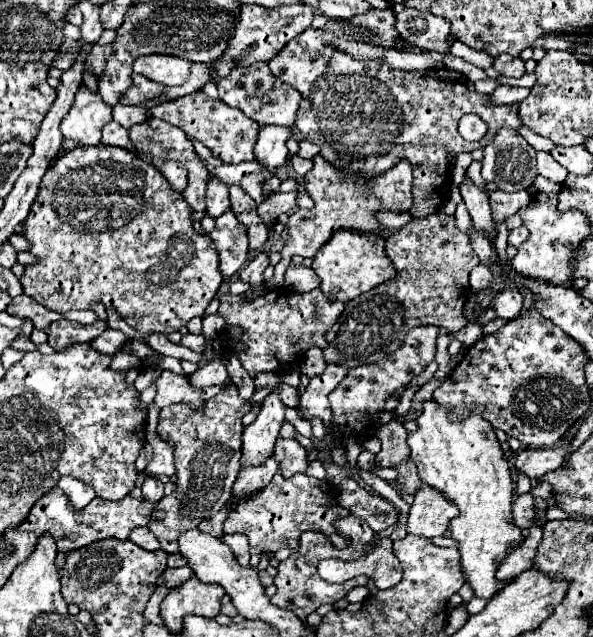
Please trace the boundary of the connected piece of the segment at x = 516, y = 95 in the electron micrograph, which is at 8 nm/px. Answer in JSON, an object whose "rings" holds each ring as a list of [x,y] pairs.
{"rings":[[[498,86],[498,90],[494,90],[490,94],[490,102],[494,104],[518,104],[528,96],[528,88],[518,88],[518,86]]]}

